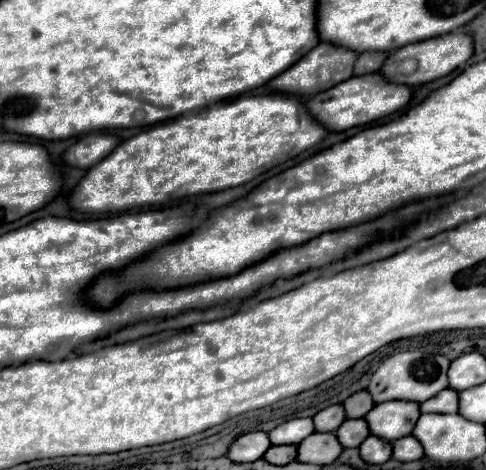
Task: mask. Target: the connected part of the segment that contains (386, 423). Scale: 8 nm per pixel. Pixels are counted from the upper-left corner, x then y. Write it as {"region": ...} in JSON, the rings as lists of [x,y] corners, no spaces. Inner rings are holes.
{"region":[[[386,401],[386,403],[378,403],[364,419],[368,421],[370,433],[388,441],[396,441],[400,437],[406,437],[414,431],[416,421],[420,417],[420,405],[414,401]]]}

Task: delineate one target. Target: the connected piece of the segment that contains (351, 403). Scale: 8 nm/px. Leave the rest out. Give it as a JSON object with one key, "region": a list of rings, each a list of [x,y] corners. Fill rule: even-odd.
{"region":[[[358,391],[354,393],[352,397],[348,397],[344,401],[344,407],[346,407],[346,413],[348,417],[364,417],[372,407],[374,407],[374,399],[368,395],[368,391]]]}

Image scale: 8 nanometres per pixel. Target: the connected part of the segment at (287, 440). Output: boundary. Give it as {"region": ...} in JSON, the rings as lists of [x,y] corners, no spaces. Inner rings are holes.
{"region":[[[306,417],[306,419],[290,419],[290,421],[284,421],[276,429],[272,429],[268,435],[270,435],[272,445],[290,445],[290,443],[292,445],[298,445],[300,441],[304,441],[314,431],[316,429],[314,429],[312,419]]]}

